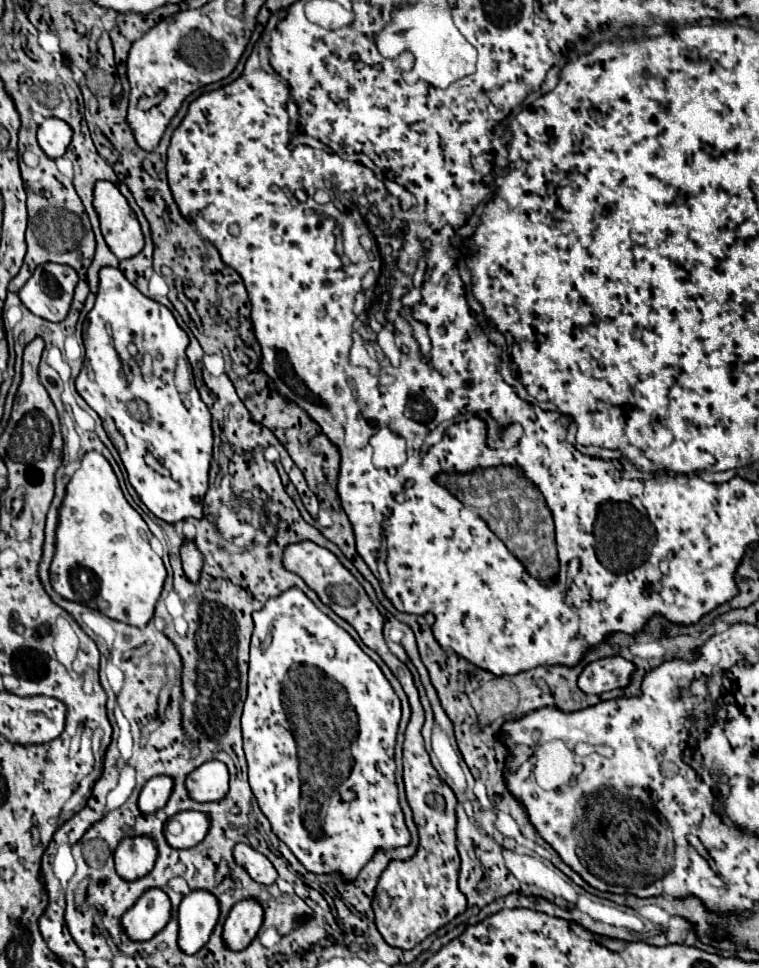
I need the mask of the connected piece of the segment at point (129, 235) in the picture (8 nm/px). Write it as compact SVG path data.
M98 181L94 185L92 203L98 213L100 231L108 249L118 259L128 259L140 253L144 247L142 229L122 193L110 181Z

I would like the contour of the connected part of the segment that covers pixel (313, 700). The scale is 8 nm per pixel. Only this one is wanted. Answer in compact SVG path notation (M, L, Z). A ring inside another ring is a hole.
M292 587L284 591L282 595L268 599L266 605L252 613L254 619L254 631L250 639L250 661L248 661L248 695L244 701L242 711L242 745L244 755L248 761L248 783L254 793L254 799L260 807L260 811L268 817L272 825L272 833L288 845L288 849L296 855L296 859L306 867L306 871L322 875L338 875L344 883L350 883L358 877L362 867L374 857L376 851L388 851L394 847L404 847L410 843L410 831L404 823L404 814L398 803L398 787L394 779L394 743L396 743L396 731L400 723L400 701L380 671L380 667L358 647L358 643L340 627L336 625L326 613L322 613L298 587ZM302 763L308 763L308 769L304 769Z

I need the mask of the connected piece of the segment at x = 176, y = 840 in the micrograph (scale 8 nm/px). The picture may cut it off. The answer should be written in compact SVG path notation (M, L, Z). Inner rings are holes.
M182 811L176 813L166 827L166 843L172 849L190 849L198 845L206 833L208 833L208 817L200 811ZM168 827L176 827L174 833L170 833Z

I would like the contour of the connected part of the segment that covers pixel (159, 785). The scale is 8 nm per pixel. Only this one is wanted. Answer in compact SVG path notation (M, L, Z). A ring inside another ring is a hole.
M152 777L140 791L138 809L146 815L156 813L162 809L172 793L172 779L170 777Z

